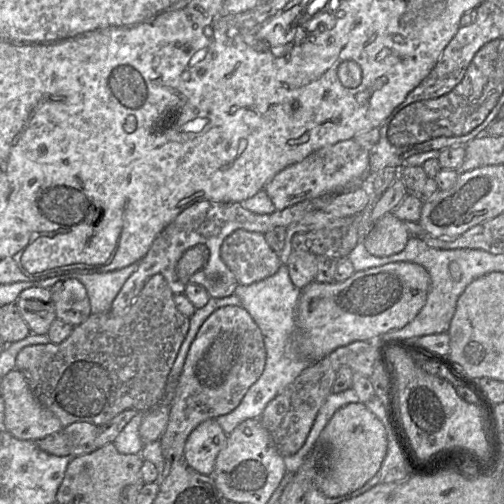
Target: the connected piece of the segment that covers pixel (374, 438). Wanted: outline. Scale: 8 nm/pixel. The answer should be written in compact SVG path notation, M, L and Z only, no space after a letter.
M362 402L349 403L338 409L317 441L327 444L328 449L327 466L317 475L317 488L329 498L346 495L364 486L381 468L388 449L383 423Z

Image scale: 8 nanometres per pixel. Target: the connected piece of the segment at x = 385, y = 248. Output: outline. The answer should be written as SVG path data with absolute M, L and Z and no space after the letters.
M389 213L371 227L363 243L370 254L387 257L403 251L410 236L405 222Z

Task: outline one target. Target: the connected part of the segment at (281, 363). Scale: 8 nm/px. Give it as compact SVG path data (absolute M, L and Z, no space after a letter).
M282 264L274 275L259 282L255 282L250 285L237 285L234 294L241 300L242 307L251 315L263 336L266 351L266 362L263 373L248 389L240 404L230 413L216 418L216 421L227 435L229 435L240 423L247 419L260 419L266 405L287 385L292 383L303 370L308 368L313 363L298 347L296 310L299 302L300 291L301 290L295 287L290 279L287 264Z

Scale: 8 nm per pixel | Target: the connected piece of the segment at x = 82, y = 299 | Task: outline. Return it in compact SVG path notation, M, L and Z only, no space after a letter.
M76 279L59 281L50 288L56 318L77 326L91 314L91 306L85 286Z

